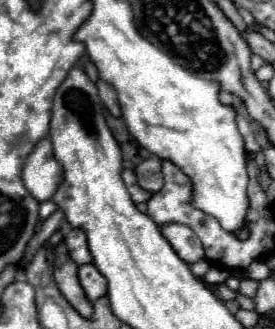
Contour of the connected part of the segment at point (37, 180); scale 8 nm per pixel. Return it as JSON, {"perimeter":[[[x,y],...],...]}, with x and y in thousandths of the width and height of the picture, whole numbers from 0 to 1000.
{"perimeter":[[[175,419],[145,426],[116,468],[95,480],[87,517],[80,517],[80,547],[95,578],[138,608],[182,608],[218,565],[225,547],[225,511],[204,492],[189,468],[189,438]]]}

